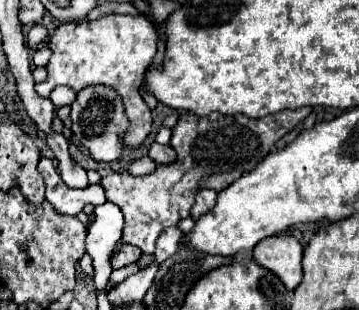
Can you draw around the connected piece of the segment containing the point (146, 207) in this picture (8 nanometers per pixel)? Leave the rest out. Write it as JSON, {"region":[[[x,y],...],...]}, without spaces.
{"region":[[[301,107],[295,111],[279,111],[261,119],[249,119],[243,115],[227,117],[221,113],[209,113],[207,117],[181,113],[171,135],[171,147],[177,151],[177,161],[173,165],[159,165],[155,173],[145,177],[113,173],[101,179],[107,201],[115,203],[125,217],[123,235],[115,245],[111,259],[121,245],[137,245],[143,253],[153,253],[159,233],[165,227],[177,225],[179,219],[189,217],[189,209],[199,189],[199,179],[233,169],[245,173],[251,171],[271,151],[271,147],[309,113],[309,107]]]}

